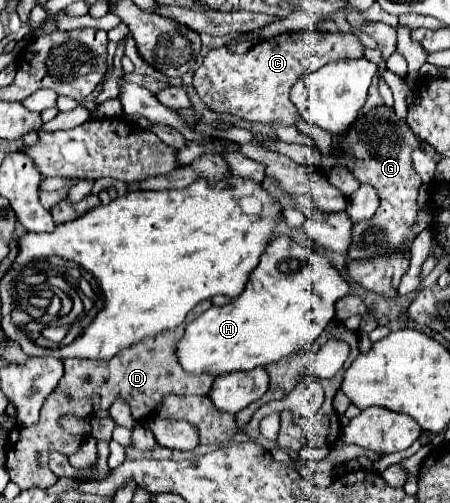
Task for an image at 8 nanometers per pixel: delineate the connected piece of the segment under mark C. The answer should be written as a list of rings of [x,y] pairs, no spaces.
[[[318,30],[284,32],[252,46],[246,54],[230,54],[226,46],[210,50],[194,72],[194,88],[216,112],[228,112],[264,124],[296,124],[298,112],[288,98],[290,86],[300,78],[300,74],[318,70],[332,60],[344,58],[362,58],[362,44],[352,34]]]

